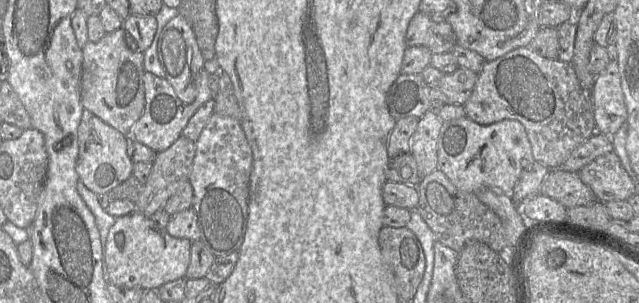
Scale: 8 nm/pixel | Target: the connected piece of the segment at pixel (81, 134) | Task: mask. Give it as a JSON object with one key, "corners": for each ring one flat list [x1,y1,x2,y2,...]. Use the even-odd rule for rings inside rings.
{"corners":[[83,109,78,126,79,153,76,172,83,184,95,194,107,193,132,175,133,162,127,154,127,136]]}

